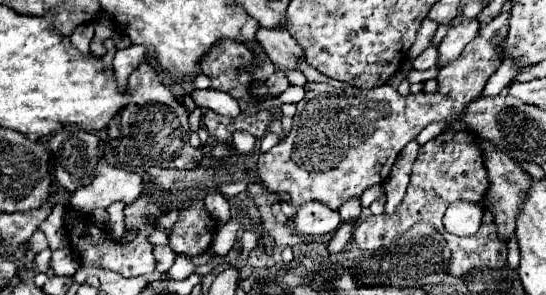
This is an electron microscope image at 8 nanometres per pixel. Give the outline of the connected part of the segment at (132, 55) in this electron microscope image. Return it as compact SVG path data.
M129 46L129 48L117 50L117 54L113 58L113 70L115 70L117 82L121 86L127 86L127 78L139 66L141 58L145 58L145 48L143 46Z

